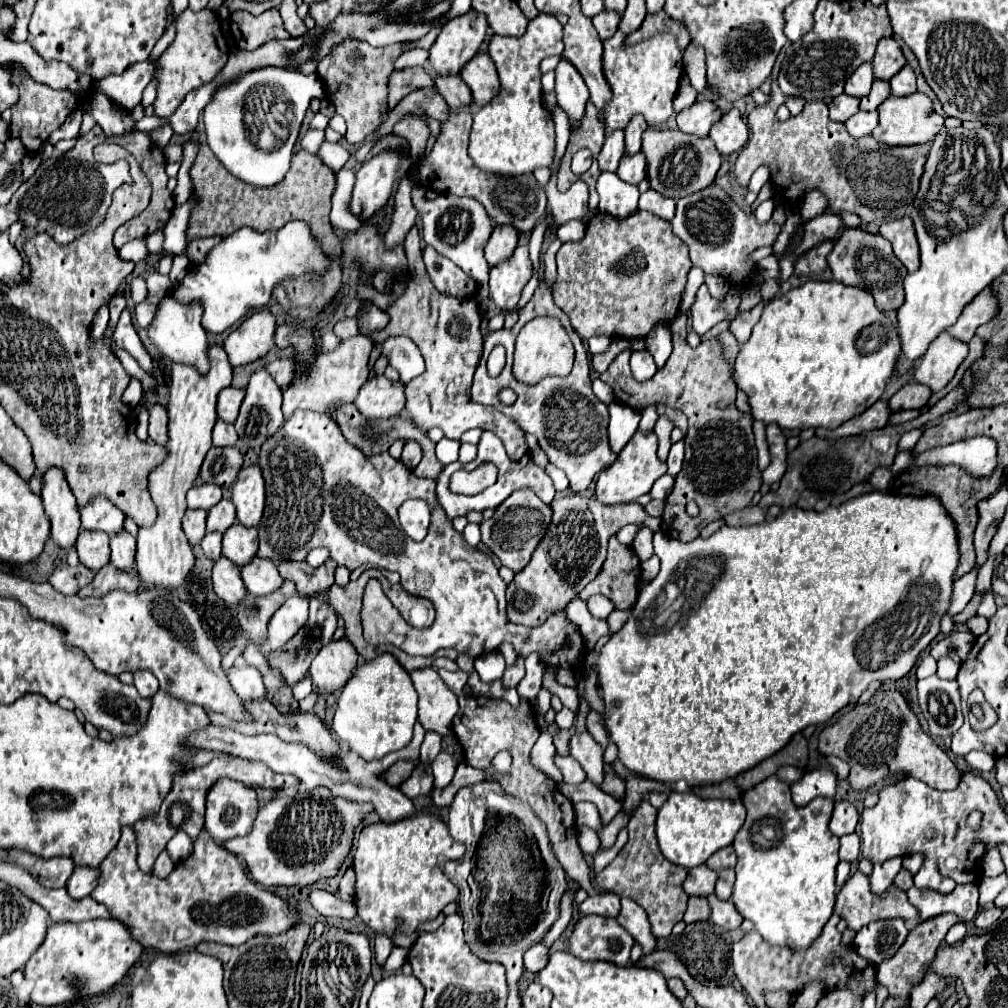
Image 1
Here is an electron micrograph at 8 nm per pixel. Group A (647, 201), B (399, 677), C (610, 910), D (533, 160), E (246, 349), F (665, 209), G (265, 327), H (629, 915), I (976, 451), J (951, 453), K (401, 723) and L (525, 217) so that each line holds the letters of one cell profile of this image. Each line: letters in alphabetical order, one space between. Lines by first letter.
A F
B K
C
D
E G
H
I J
L

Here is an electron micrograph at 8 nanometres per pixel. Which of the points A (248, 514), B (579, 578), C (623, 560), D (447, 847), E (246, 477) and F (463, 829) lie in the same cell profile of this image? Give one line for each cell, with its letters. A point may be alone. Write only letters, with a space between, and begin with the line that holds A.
A E
B
C
D
F

